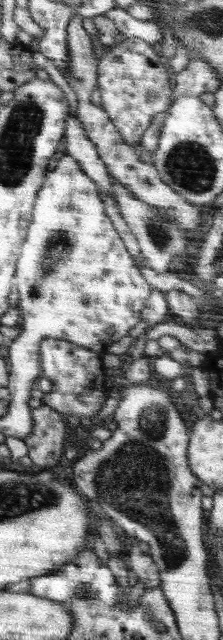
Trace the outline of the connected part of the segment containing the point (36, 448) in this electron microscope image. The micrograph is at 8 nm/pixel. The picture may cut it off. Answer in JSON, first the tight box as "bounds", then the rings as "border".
{"bounds":[25,404,66,471],"border":[[[44,404],[33,409],[33,421],[32,434],[25,440],[27,455],[35,468],[47,471],[62,458],[66,424],[61,412]]]}

